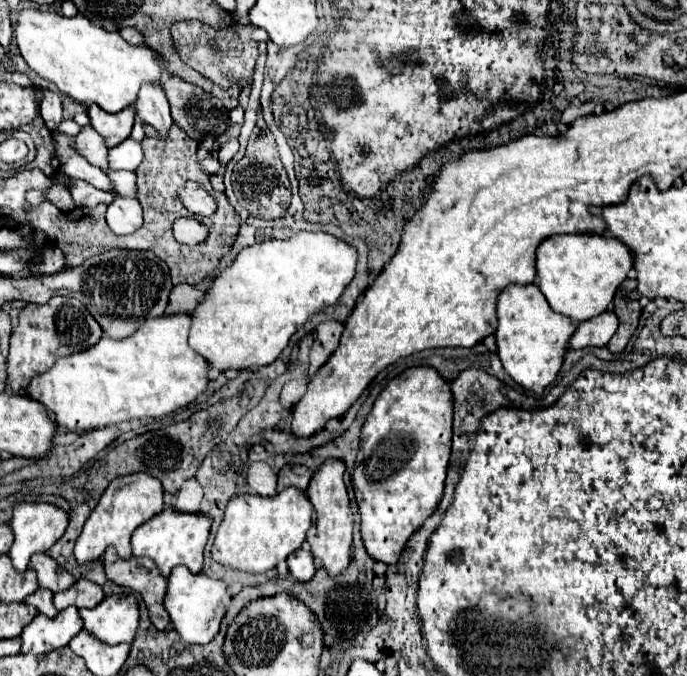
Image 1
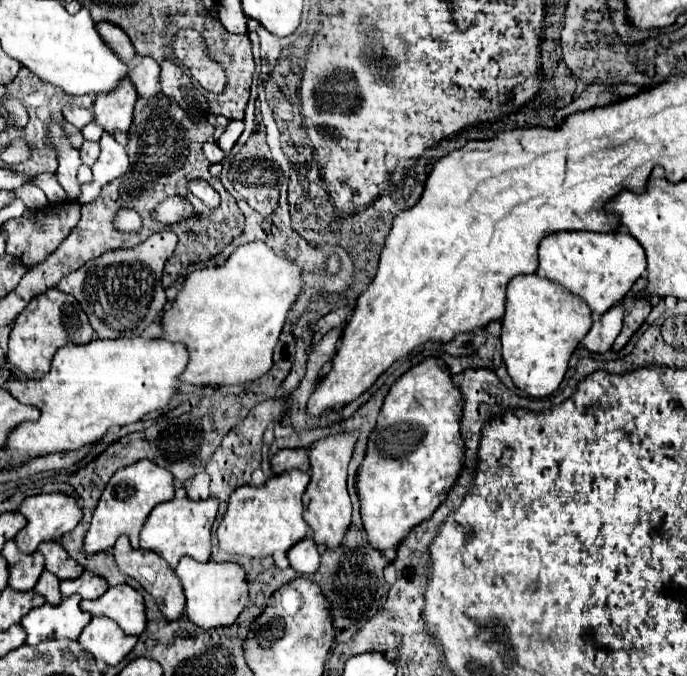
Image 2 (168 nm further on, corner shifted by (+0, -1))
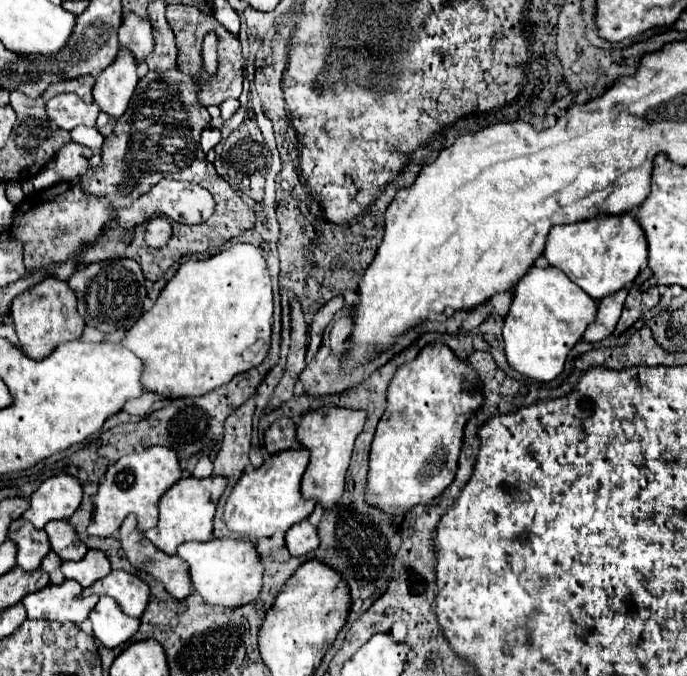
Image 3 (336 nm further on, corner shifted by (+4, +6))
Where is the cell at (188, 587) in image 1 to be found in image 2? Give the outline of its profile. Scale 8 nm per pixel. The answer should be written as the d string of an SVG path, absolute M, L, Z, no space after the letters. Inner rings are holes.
M182 558L174 572L180 578L186 596L184 616L200 630L234 624L238 614L244 610L248 602L246 576L238 564L214 564L214 562L200 564L192 558Z

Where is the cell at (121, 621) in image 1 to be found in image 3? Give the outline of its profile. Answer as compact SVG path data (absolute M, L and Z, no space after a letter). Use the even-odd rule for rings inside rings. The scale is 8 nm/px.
M112 571L106 577L98 579L98 583L86 587L82 593L84 595L92 595L92 593L110 595L118 601L122 611L130 617L142 617L150 599L148 583L126 571Z

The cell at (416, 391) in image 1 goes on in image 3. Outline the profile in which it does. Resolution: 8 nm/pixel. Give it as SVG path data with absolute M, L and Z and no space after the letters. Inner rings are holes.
M444 343L426 345L418 357L396 369L394 379L388 387L388 407L382 415L372 449L370 449L370 471L368 471L368 501L386 513L402 515L418 503L428 503L438 497L456 477L458 455L464 439L464 425L482 405L482 391L478 375L468 363L460 361L452 349ZM438 377L438 383L432 379Z

